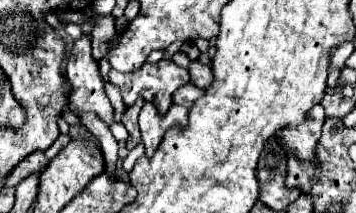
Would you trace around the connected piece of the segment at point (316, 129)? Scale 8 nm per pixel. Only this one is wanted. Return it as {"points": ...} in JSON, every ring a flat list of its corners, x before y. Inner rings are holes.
{"points":[[317,104,313,110,309,110,303,124,285,128,281,134,277,134,277,138,299,160,317,162,317,144,319,144,323,122,325,122,325,110,321,108,321,104]]}

